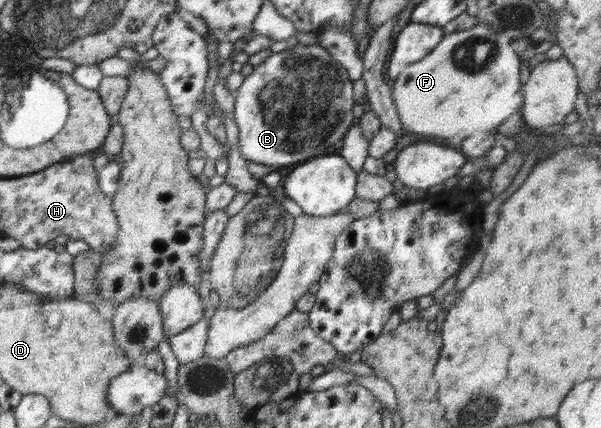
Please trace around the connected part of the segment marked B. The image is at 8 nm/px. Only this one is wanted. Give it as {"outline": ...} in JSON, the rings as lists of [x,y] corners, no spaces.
{"outline":[[[318,43],[316,45],[308,46],[296,44],[296,46],[290,47],[290,49],[285,49],[284,51],[269,55],[262,63],[260,63],[260,65],[253,66],[252,73],[244,78],[240,87],[235,91],[236,96],[233,119],[239,129],[238,145],[240,153],[247,159],[247,161],[272,166],[274,169],[292,163],[305,162],[310,158],[324,156],[327,153],[326,149],[328,149],[330,145],[342,141],[344,134],[350,127],[352,127],[352,124],[357,121],[354,118],[352,111],[352,107],[356,102],[354,94],[352,93],[352,84],[353,81],[349,78],[347,69],[341,63],[338,63],[329,52],[318,45]]]}

